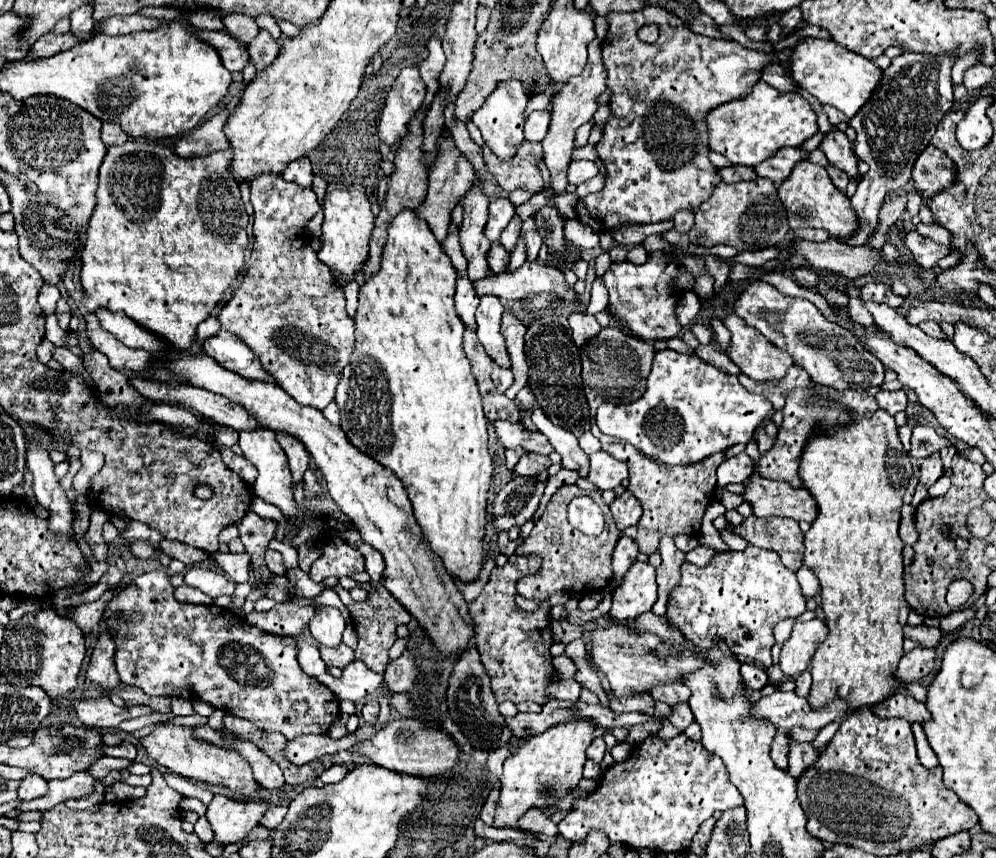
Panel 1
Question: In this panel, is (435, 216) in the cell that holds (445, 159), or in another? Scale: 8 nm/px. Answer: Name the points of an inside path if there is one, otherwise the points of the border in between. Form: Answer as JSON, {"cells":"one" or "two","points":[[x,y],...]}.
{"cells":"one","points":[[449,183]]}

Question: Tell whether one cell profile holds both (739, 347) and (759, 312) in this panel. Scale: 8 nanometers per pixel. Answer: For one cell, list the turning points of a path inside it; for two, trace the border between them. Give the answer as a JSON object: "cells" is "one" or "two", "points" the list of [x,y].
{"cells":"two","points":[[733,313],[736,313],[742,320],[745,320],[746,324],[757,328],[766,340],[769,340],[774,346],[783,351]]}

